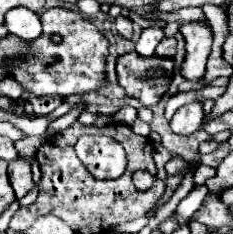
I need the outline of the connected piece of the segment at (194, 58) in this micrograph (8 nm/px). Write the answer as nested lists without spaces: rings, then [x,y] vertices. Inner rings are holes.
[[[203,22],[181,26],[181,34],[185,38],[185,60],[181,64],[181,76],[185,80],[199,80],[205,74],[213,34]]]

